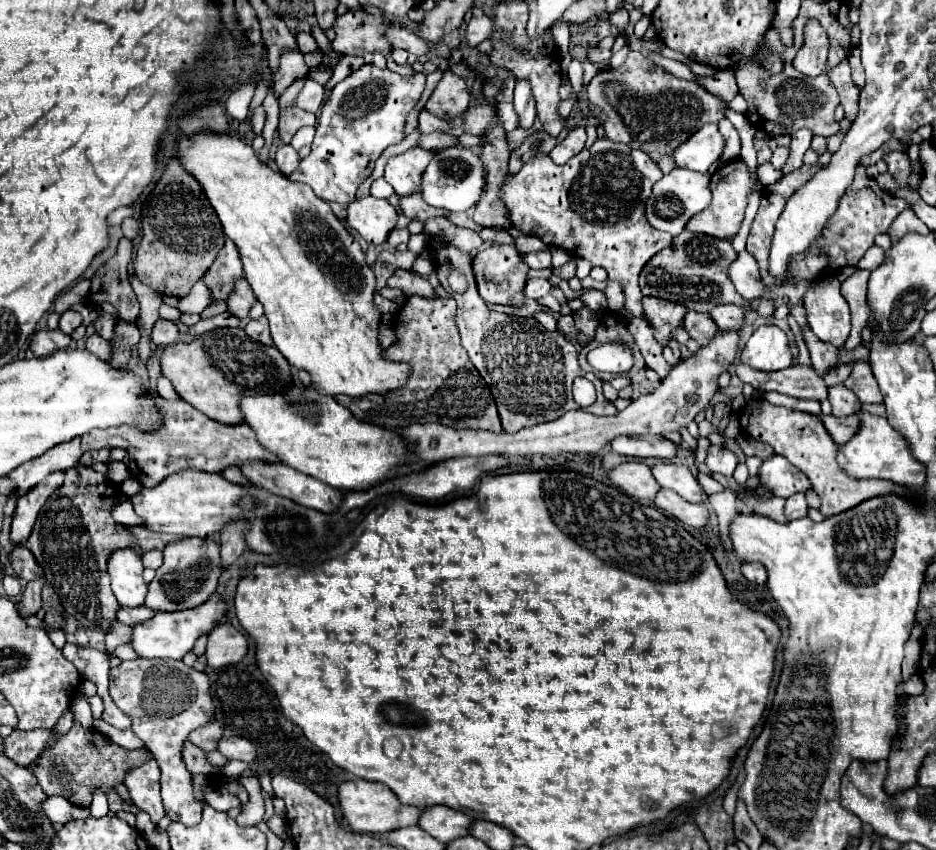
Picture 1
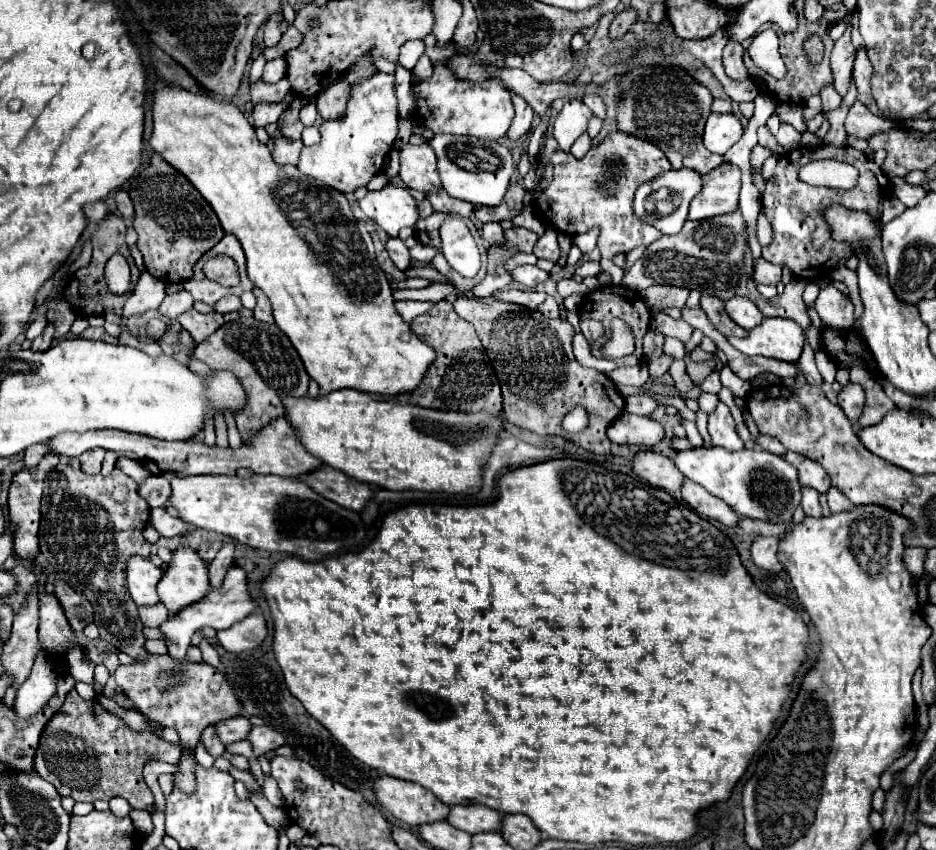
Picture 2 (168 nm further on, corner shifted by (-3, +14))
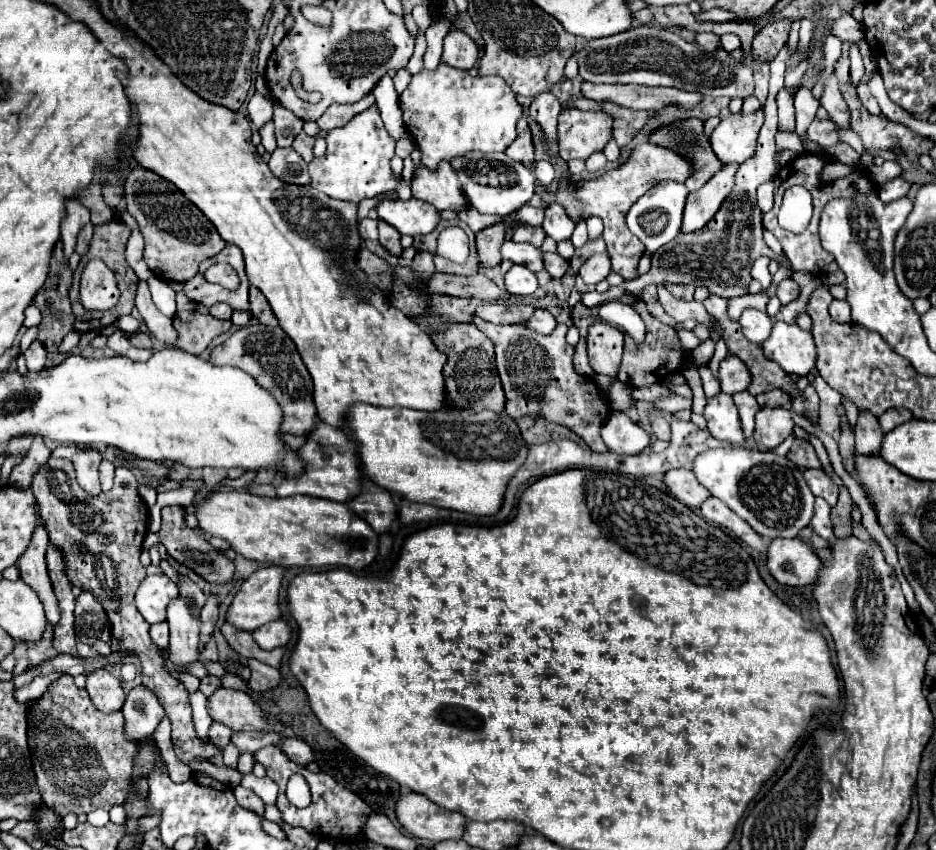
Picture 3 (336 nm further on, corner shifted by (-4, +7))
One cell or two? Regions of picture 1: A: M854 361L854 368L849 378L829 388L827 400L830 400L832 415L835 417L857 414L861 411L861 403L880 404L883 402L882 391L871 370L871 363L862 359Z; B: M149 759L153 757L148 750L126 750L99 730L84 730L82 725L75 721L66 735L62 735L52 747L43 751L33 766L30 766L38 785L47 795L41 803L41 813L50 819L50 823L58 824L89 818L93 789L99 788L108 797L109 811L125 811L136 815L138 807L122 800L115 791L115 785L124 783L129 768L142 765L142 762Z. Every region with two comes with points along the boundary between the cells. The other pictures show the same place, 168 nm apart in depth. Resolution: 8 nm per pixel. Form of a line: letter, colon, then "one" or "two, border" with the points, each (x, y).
A: two, border (842, 383), (858, 398), (860, 403)
B: two, border (47, 796), (57, 794), (75, 804), (88, 805)

